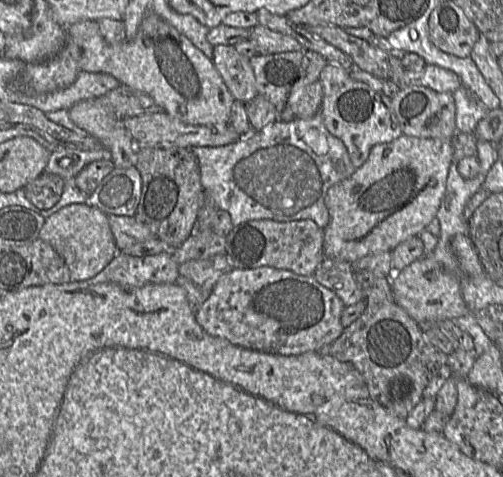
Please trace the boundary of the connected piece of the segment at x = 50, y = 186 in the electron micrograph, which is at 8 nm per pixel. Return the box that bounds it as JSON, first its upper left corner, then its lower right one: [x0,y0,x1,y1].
[25,172,64,209]

